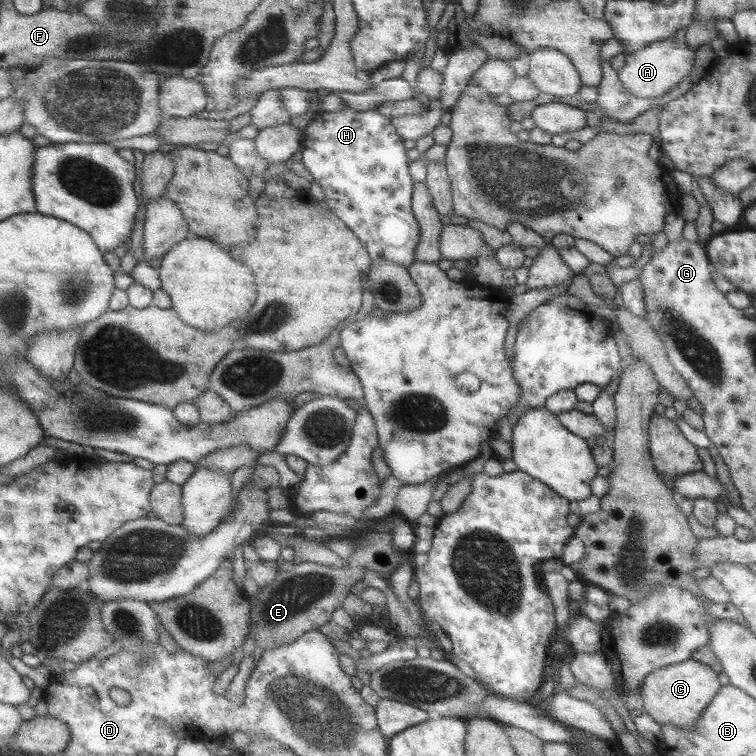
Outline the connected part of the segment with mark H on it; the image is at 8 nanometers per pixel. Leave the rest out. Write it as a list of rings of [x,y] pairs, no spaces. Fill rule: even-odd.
[[[345,106],[339,112],[325,112],[307,126],[302,162],[313,174],[315,181],[321,184],[331,210],[351,227],[367,247],[373,258],[372,264],[393,261],[410,269],[417,259],[415,255],[421,241],[422,226],[413,208],[416,182],[409,172],[409,156],[403,141],[392,120],[385,118],[378,110],[361,112]]]

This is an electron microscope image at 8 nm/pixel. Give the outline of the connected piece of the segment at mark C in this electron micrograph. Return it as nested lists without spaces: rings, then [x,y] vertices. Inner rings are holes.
[[[691,659],[653,670],[644,676],[639,689],[644,709],[659,726],[673,726],[681,730],[693,728],[701,710],[720,689],[717,675],[709,666]]]

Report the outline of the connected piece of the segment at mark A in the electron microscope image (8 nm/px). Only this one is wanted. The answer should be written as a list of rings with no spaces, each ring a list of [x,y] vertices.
[[[679,29],[672,40],[653,41],[641,50],[627,52],[625,64],[617,71],[623,88],[637,98],[657,98],[688,76],[695,60],[695,53],[686,43],[685,33],[685,29]]]

